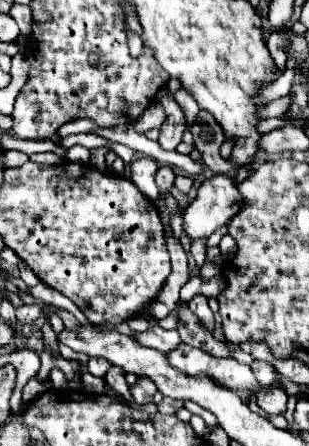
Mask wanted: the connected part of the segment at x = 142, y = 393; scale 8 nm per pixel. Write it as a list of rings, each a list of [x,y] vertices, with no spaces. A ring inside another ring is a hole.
[[[139,377],[136,385],[130,389],[130,391],[132,391],[132,397],[134,397],[134,401],[136,401],[138,405],[145,405],[152,402],[152,398],[157,392],[156,390],[157,388],[154,382],[146,377]],[[150,383],[153,383],[154,388],[149,389]]]

